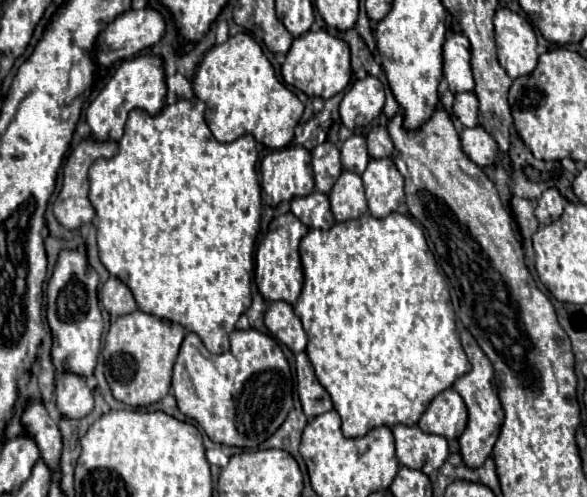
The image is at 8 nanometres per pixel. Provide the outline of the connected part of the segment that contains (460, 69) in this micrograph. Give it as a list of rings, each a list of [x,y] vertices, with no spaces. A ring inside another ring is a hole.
[[[454,33],[444,41],[444,79],[452,93],[474,91],[474,79],[470,69],[470,41],[462,33]]]

